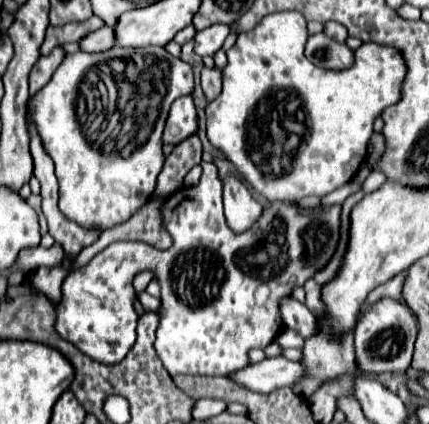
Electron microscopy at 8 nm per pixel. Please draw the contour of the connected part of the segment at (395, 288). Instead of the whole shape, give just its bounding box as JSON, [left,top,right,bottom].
[361,273,405,311]

